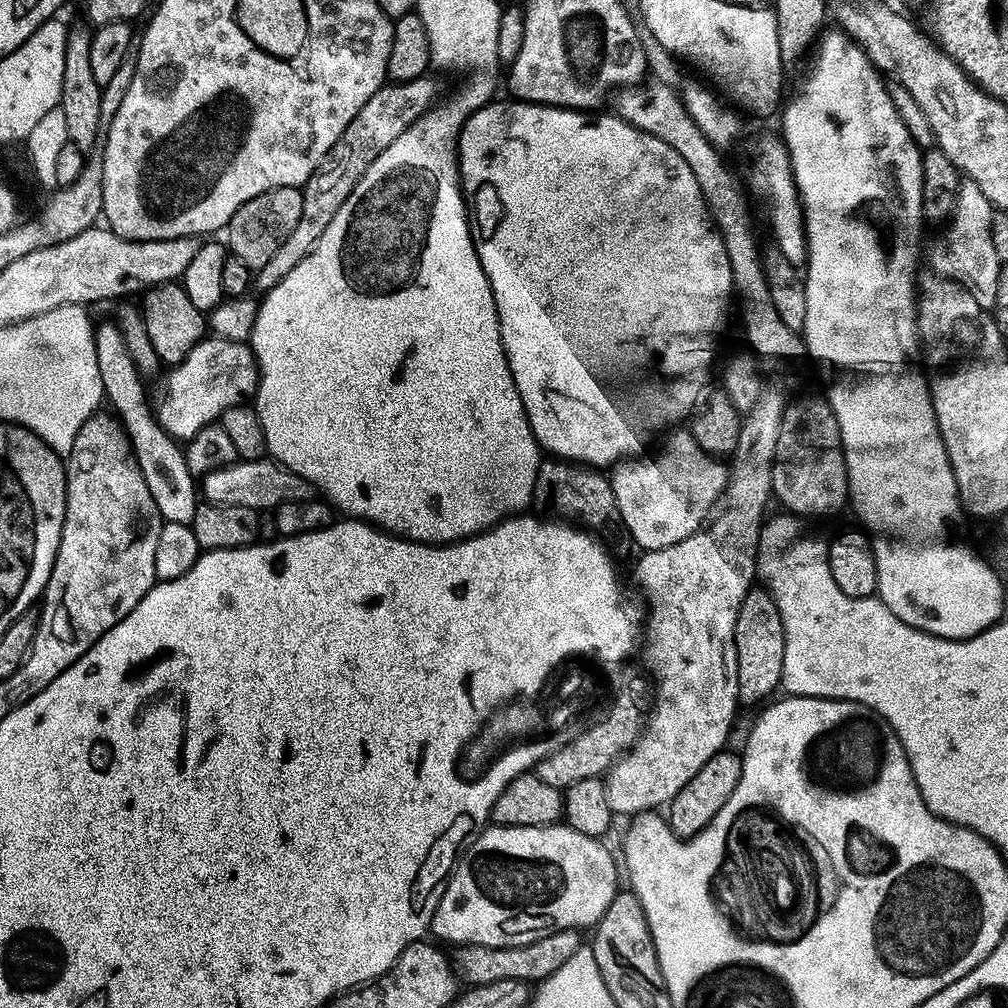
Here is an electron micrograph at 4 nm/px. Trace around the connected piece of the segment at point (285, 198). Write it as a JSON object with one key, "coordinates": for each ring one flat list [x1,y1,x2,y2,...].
{"coordinates":[[271,188,258,194,258,198,250,198,250,202,246,202,228,219,226,247,229,253,246,262,250,269,261,268,262,262,273,254,272,250,279,248,280,238,286,238,286,232,298,226,298,214,302,214,303,204,303,198,298,198,300,191,300,188]]}

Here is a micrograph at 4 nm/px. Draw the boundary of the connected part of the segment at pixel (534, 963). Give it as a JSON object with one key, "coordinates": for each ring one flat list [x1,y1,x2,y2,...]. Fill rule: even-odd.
{"coordinates":[[571,929,555,932,534,943,524,944,522,947,491,948,490,946,462,944,455,949,454,968,459,979,468,986,502,982,503,980,539,982,570,960,571,955,582,946,580,936,581,933,577,929],[508,958,512,958,512,965,508,964]]}

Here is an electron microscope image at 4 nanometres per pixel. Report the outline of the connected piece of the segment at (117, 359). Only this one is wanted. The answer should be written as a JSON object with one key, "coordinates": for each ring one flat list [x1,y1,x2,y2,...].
{"coordinates":[[97,323,94,335,98,374,102,378,104,395,107,403,110,402,116,407,115,413,128,433,136,464,139,465,142,476,146,478,146,486,150,489,150,498,154,498,154,506,158,506,160,517,167,523,191,525,198,507,197,477,190,474,190,466,186,462,181,445,160,427,153,411,151,414,148,410,144,386,140,382,142,374,137,371,136,364,130,358,130,352,126,350,119,323]]}

